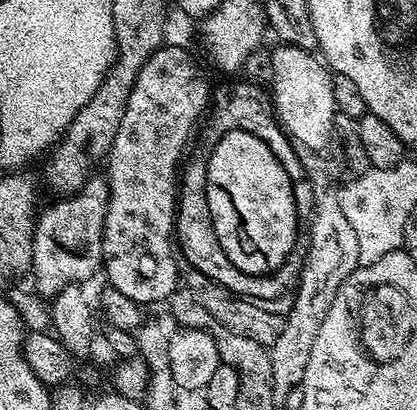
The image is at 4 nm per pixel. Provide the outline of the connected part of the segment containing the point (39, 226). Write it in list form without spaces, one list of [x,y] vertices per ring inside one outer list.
[[[89,177],[75,194],[60,196],[39,211],[32,237],[31,277],[36,277],[36,290],[51,300],[68,286],[85,284],[104,264],[102,236],[108,207],[107,177]]]

